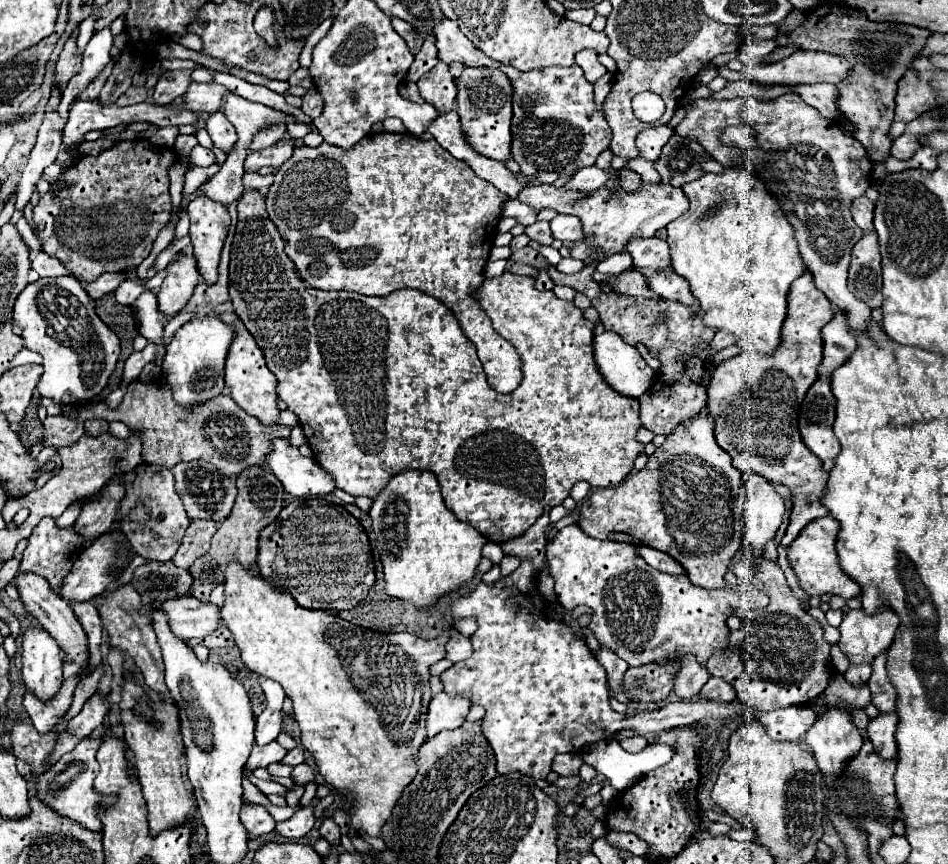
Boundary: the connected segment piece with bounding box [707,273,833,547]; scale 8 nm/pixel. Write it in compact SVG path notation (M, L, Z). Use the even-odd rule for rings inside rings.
M803 273L791 285L787 301L787 317L781 327L781 345L777 351L773 355L741 351L715 367L707 387L707 411L715 421L715 439L731 455L733 467L741 473L757 473L767 481L791 489L793 507L789 527L781 539L783 547L793 543L807 523L829 515L819 501L829 475L823 471L821 459L801 439L797 407L817 379L817 367L823 357L821 327L833 317L833 305L813 285L811 273Z

